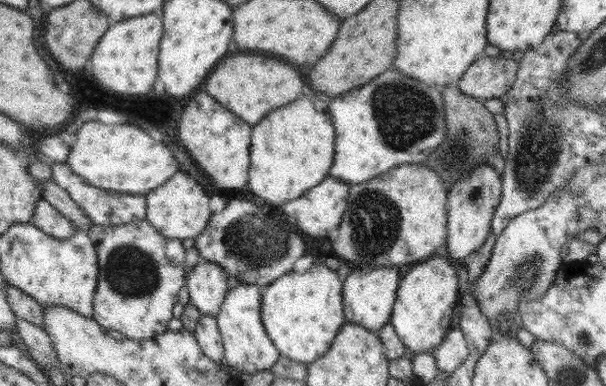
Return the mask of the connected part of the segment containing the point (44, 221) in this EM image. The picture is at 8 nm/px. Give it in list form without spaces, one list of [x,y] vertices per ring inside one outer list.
[[[44,198],[37,201],[31,223],[58,240],[66,240],[72,237],[74,231],[78,230],[67,217],[64,217]]]

